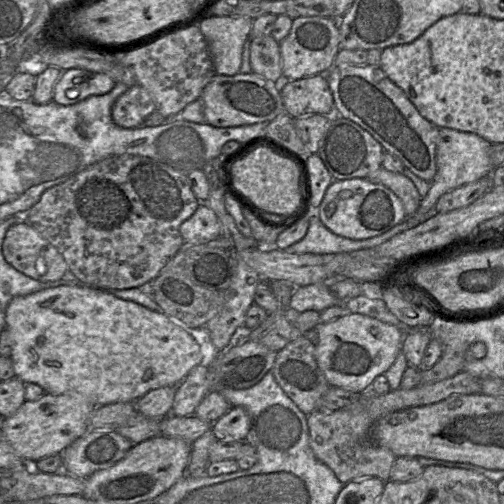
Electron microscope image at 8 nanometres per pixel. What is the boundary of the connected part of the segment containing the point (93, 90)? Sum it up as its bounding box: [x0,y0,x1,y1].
[52,68,116,105]

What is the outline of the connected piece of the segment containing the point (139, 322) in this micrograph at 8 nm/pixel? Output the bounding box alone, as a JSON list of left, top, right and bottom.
[5,286,208,406]

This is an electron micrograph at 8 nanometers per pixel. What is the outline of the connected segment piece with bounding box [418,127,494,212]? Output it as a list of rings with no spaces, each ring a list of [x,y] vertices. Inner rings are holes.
[[[446,127],[439,128],[436,149],[437,172],[430,184],[428,194],[420,201],[419,212],[428,212],[435,207],[442,194],[490,176],[494,169],[489,155],[490,146],[491,144],[488,141],[475,133]]]

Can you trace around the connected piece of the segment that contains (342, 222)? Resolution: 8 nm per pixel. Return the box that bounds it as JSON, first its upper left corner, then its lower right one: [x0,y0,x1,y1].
[318,178,406,240]

